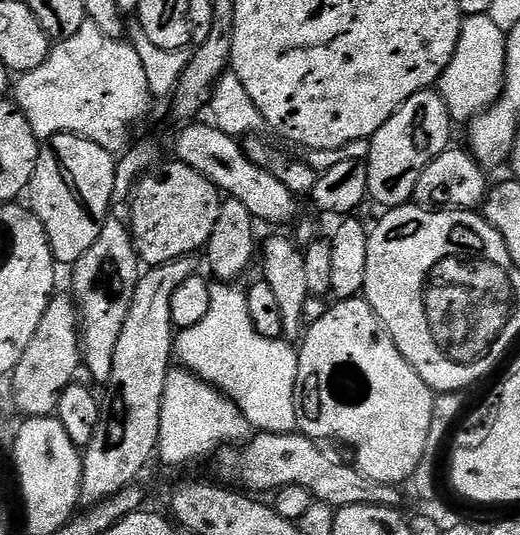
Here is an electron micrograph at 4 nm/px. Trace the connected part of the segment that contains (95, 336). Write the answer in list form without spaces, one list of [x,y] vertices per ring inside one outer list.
[[[117,214],[107,216],[104,226],[100,230],[100,238],[96,238],[95,244],[88,250],[88,254],[84,254],[84,258],[80,258],[72,265],[72,272],[74,272],[74,292],[72,291],[72,299],[78,309],[80,317],[80,347],[82,349],[82,363],[85,371],[90,371],[90,376],[95,380],[95,385],[102,384],[102,386],[109,385],[110,375],[112,374],[112,354],[116,350],[116,342],[120,338],[120,330],[124,330],[124,318],[128,318],[128,310],[132,306],[132,294],[136,294],[136,286],[138,285],[138,277],[140,275],[140,261],[138,258],[138,251],[134,249],[134,237],[130,235],[130,225],[125,219],[122,220]]]

